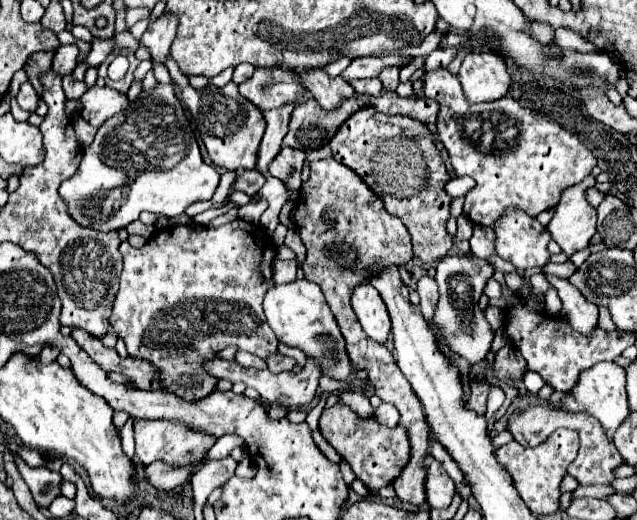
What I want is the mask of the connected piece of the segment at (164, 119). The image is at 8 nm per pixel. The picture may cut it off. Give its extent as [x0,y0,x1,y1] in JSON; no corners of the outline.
[58,85,220,231]

